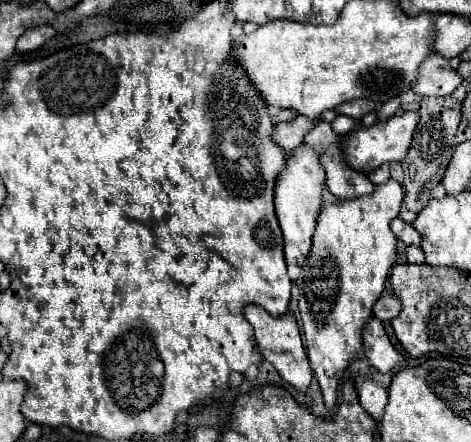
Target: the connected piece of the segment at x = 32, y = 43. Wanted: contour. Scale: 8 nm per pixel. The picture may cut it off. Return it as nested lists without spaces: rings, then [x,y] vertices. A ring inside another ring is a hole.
[[[41,25],[41,27],[35,27],[35,29],[29,29],[25,31],[19,41],[17,41],[17,53],[31,53],[31,51],[37,51],[41,49],[47,41],[51,41],[55,35],[55,29],[51,25]]]

